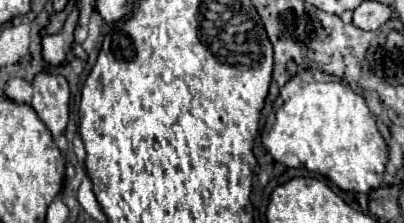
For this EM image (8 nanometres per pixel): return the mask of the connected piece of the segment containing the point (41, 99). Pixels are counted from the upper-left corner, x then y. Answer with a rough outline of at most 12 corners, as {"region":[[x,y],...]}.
{"region":[[33,79],[33,109],[57,139],[69,121],[69,85]]}

